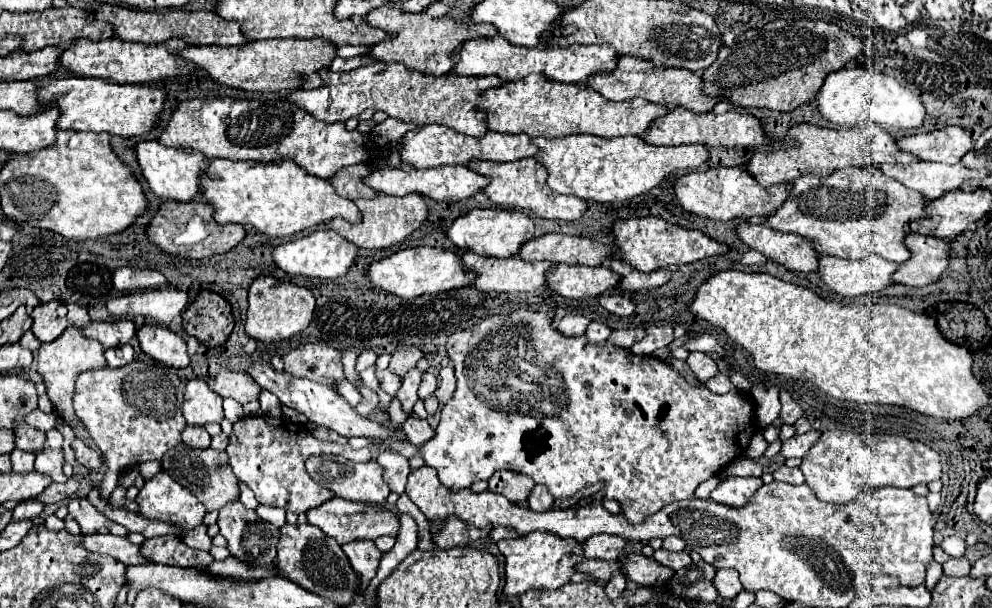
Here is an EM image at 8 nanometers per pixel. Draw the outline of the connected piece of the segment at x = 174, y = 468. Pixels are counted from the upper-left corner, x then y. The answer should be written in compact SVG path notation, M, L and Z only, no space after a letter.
M178 444L170 448L162 456L162 470L172 476L176 482L184 484L204 506L206 510L220 510L230 500L238 500L238 478L234 476L226 452L218 452L212 448L182 448L186 444Z

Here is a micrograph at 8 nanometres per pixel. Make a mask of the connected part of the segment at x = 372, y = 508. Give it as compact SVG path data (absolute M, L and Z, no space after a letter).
M332 498L326 504L320 504L318 508L312 508L306 514L308 522L312 526L318 526L326 536L334 538L340 546L354 542L354 540L376 540L380 536L396 536L400 530L400 522L396 514L390 510L384 510L376 504L364 504L364 502L350 502L344 498Z

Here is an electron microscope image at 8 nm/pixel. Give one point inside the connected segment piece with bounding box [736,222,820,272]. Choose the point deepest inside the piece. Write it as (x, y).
(795, 252)

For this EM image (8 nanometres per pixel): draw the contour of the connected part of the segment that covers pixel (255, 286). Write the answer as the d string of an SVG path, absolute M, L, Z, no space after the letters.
M258 276L248 288L248 314L246 314L246 334L262 342L286 340L302 332L314 312L314 294L308 288L280 282L272 276Z

